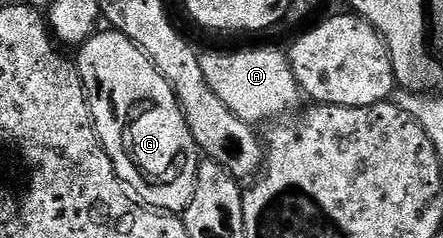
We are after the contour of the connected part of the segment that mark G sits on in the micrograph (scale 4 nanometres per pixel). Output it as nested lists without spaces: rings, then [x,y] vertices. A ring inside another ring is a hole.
[[[115,29],[107,30],[97,30],[79,44],[80,56],[74,59],[80,68],[84,92],[88,95],[88,108],[92,114],[92,123],[96,126],[96,136],[110,157],[117,177],[141,204],[165,213],[183,213],[186,205],[190,205],[190,197],[194,193],[196,170],[202,160],[200,148],[162,73],[158,73],[156,66],[126,36]]]

